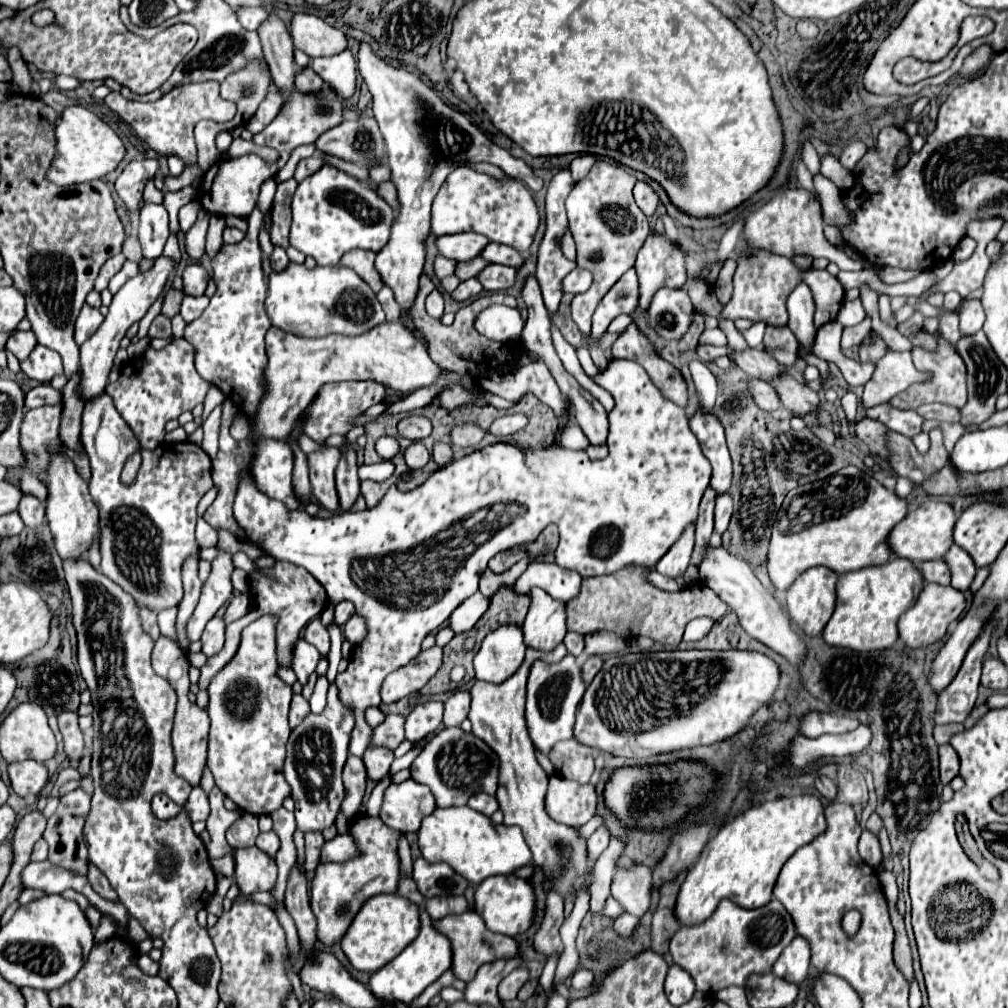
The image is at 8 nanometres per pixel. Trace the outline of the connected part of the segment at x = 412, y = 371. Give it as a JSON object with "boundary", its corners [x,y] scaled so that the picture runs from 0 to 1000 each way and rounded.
{"boundary":[[[381,318],[367,326],[367,330],[355,334],[292,334],[290,330],[280,330],[280,326],[270,324],[264,330],[264,350],[264,394],[252,414],[250,436],[284,436],[296,412],[323,380],[371,376],[389,384],[393,390],[405,392],[429,382],[440,367],[427,356],[422,339],[393,318]]]}

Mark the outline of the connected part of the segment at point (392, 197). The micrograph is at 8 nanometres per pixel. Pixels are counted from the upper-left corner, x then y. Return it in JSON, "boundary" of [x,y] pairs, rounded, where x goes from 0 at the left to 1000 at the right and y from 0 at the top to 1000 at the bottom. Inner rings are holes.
{"boundary":[[[385,180],[385,184],[380,187],[380,191],[378,193],[380,197],[392,208],[395,209],[397,204],[394,198],[394,189],[391,183],[388,180]]]}

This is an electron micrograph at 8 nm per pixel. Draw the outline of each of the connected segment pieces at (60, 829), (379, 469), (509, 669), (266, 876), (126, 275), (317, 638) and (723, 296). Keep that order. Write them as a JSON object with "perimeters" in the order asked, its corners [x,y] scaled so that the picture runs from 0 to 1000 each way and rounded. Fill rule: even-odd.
{"perimeters":[[[[77,781],[75,785],[69,785],[65,789],[60,791],[60,799],[56,803],[56,807],[48,813],[48,818],[46,818],[46,824],[44,824],[44,834],[48,836],[50,840],[50,846],[48,846],[48,854],[52,858],[58,858],[58,860],[63,860],[71,866],[77,866],[77,868],[85,868],[87,866],[87,842],[85,842],[85,836],[83,836],[83,828],[81,828],[81,822],[83,822],[83,814],[89,807],[89,789]]],[[[379,457],[375,461],[357,461],[355,463],[355,471],[357,475],[373,475],[373,477],[381,477],[391,469],[391,461],[387,457]]],[[[510,620],[510,642],[506,640],[506,634],[502,632],[502,626],[506,622],[496,622],[488,628],[484,628],[478,636],[478,664],[480,668],[472,674],[482,678],[498,678],[504,672],[508,672],[518,656],[520,656],[520,636],[518,636],[518,622]],[[484,666],[484,670],[482,670]],[[488,666],[494,666],[494,670],[488,670]]],[[[256,840],[232,842],[232,870],[240,888],[268,884],[274,876],[274,856]]],[[[125,259],[123,261],[123,265],[109,277],[109,289],[117,289],[129,275],[133,275],[137,271],[137,263],[135,261],[131,261],[131,259]]],[[[315,612],[312,616],[308,616],[308,620],[304,620],[304,624],[300,626],[300,634],[308,636],[317,646],[317,650],[323,650],[325,644],[327,644],[325,626],[319,622],[319,618],[317,618]]],[[[720,257],[718,259],[718,265],[714,267],[714,273],[712,273],[712,279],[708,283],[708,291],[712,295],[712,299],[716,303],[722,301],[724,293],[726,293],[726,275],[728,275],[728,267],[730,267],[730,257]]]]}

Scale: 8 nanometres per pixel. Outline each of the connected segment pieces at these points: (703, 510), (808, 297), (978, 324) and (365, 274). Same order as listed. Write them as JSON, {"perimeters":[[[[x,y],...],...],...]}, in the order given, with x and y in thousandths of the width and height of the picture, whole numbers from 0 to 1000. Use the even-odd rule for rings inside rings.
{"perimeters":[[[[702,485],[696,493],[694,499],[694,511],[692,511],[692,519],[690,519],[690,543],[688,543],[688,551],[687,551],[687,561],[692,561],[696,555],[696,541],[700,541],[704,537],[704,531],[708,529],[708,495],[710,489],[706,485]]],[[[792,281],[790,287],[784,291],[782,299],[782,322],[786,326],[786,330],[790,332],[790,336],[794,338],[794,342],[798,342],[798,348],[794,354],[798,354],[800,350],[804,350],[804,344],[808,340],[810,334],[810,324],[806,320],[806,313],[808,313],[808,299],[806,299],[806,291],[802,289],[800,281]]],[[[956,297],[952,301],[950,314],[952,314],[952,328],[956,332],[962,332],[962,330],[968,330],[970,326],[974,326],[976,307],[972,303],[972,297]]],[[[351,247],[351,249],[345,249],[337,261],[343,265],[349,265],[369,285],[369,289],[375,291],[375,287],[379,287],[381,283],[379,283],[379,277],[375,275],[375,269],[371,267],[371,255],[373,255],[371,249]]]]}

